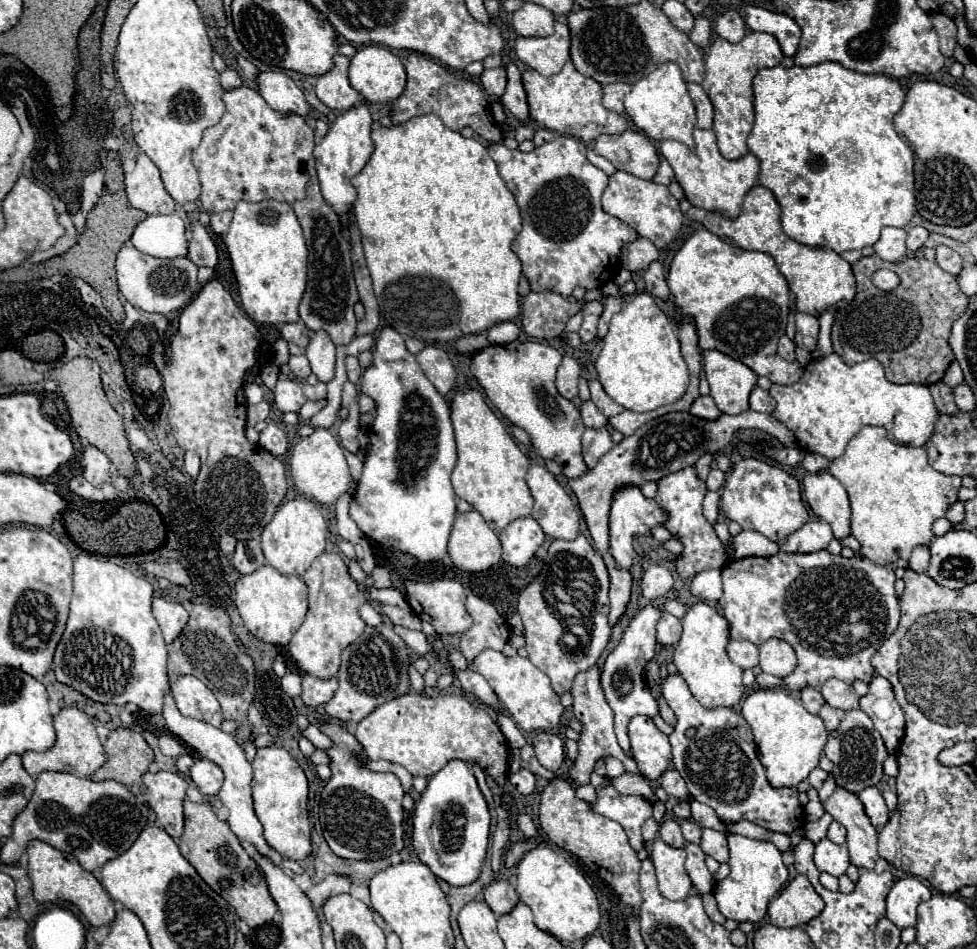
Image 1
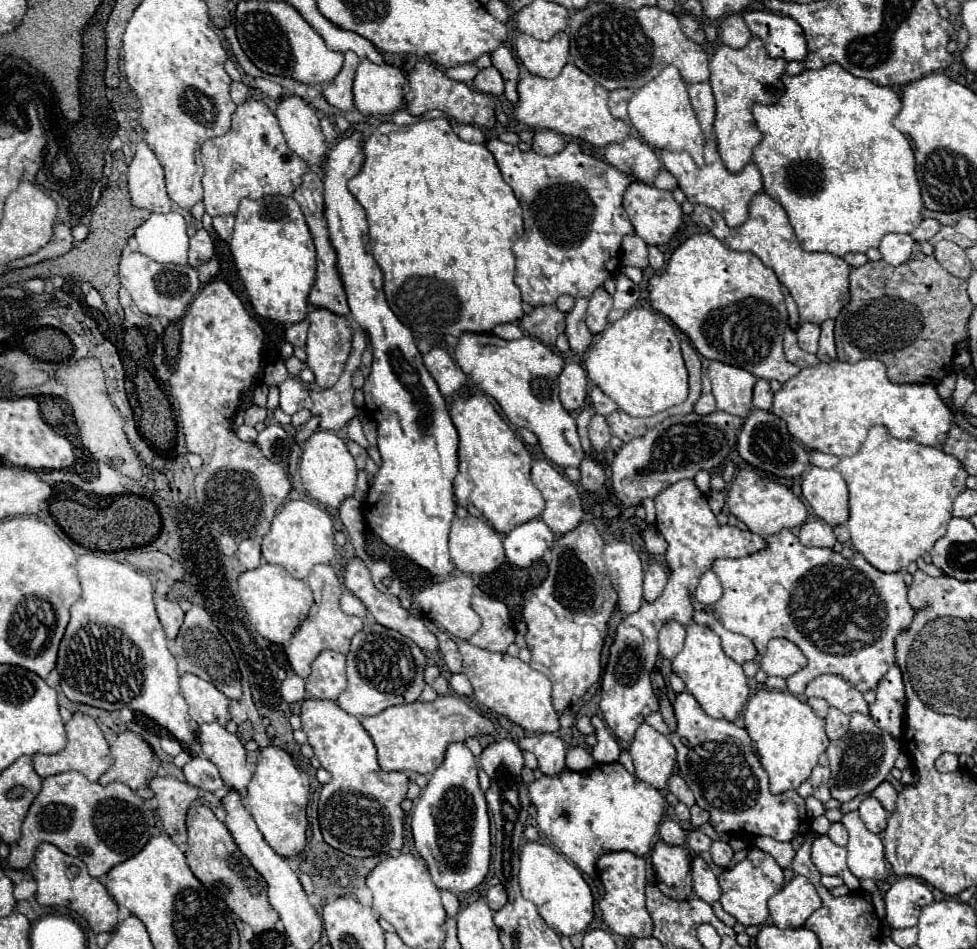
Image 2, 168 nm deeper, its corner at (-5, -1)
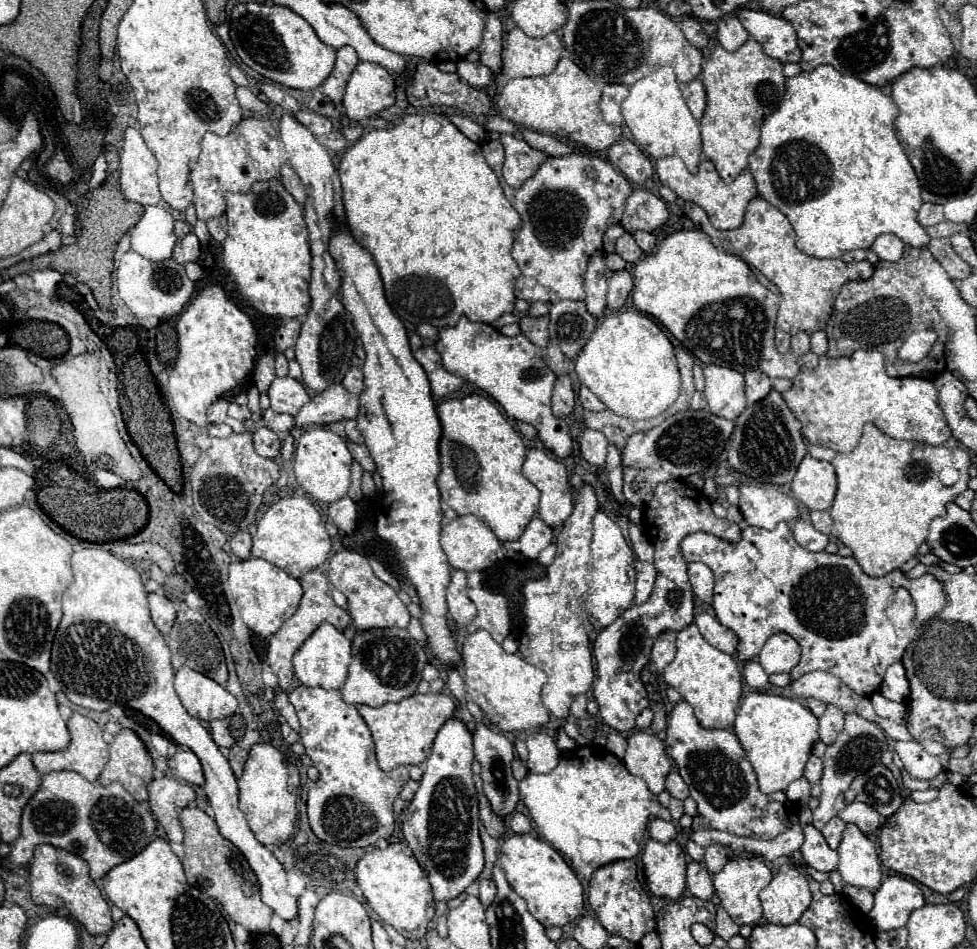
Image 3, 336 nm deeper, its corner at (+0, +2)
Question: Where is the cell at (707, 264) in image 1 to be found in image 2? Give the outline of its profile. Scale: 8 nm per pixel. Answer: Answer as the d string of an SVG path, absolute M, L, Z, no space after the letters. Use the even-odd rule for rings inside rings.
M695 234L685 240L669 258L663 272L649 282L649 298L653 310L673 320L693 342L693 346L709 360L743 368L763 380L779 380L781 384L801 372L783 354L783 334L787 330L787 308L777 274L767 268L755 254L729 250L713 234Z

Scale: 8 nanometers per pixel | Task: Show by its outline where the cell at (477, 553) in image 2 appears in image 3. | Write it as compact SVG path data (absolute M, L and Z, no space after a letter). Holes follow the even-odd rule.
M458 515L454 519L448 519L442 527L442 549L448 557L448 563L462 571L483 571L496 562L496 553L502 547L500 539L494 535L494 531L480 521L476 515Z

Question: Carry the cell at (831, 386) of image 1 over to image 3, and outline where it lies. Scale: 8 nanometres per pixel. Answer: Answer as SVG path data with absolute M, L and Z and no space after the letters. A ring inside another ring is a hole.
M858 349L850 357L820 357L816 369L800 369L800 373L792 379L792 387L784 393L784 401L792 409L792 413L802 423L802 435L814 445L830 447L840 453L852 451L862 435L862 425L866 421L874 423L882 433L894 439L906 441L924 441L930 445L942 445L950 439L950 429L946 425L944 413L938 405L936 387L932 381L922 377L890 377L884 369L884 357L878 351Z

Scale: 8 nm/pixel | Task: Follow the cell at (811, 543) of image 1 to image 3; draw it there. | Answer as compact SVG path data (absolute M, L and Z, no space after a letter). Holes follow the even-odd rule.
M798 521L794 525L794 539L808 551L822 551L828 545L828 535L814 529L810 521Z

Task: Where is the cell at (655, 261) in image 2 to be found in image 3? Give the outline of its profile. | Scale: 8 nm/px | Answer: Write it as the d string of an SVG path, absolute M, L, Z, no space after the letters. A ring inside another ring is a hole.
M636 231L634 233L634 239L638 243L638 247L644 251L644 253L652 253L656 249L656 239L652 233L646 233L646 231Z

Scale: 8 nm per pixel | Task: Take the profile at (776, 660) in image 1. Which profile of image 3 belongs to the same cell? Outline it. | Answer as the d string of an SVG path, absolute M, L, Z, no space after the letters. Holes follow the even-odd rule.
M774 633L762 647L758 659L768 675L788 673L800 661L800 645L788 633Z

